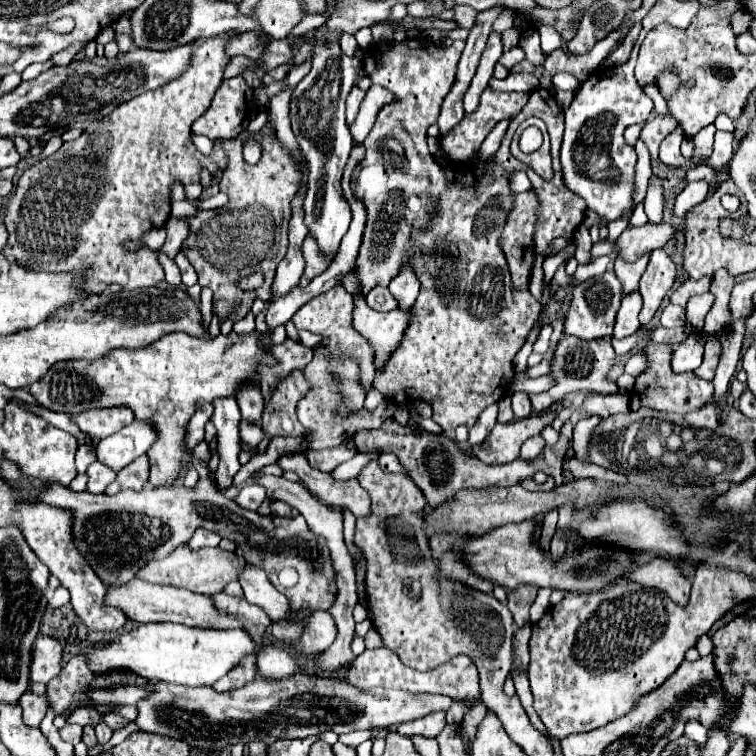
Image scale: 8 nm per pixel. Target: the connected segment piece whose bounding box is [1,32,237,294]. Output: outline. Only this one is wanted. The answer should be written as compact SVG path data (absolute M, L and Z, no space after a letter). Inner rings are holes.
M225 34L223 38L217 36L217 38L205 38L205 40L199 40L193 48L193 54L191 54L191 62L189 62L189 68L173 78L171 82L159 86L157 90L151 90L151 92L145 92L121 106L117 106L111 114L107 114L95 128L89 128L81 134L81 138L77 138L75 142L65 142L53 156L37 162L34 166L26 170L19 178L17 188L10 194L7 202L7 210L5 210L5 228L7 228L7 244L5 248L1 250L3 254L11 254L17 264L21 264L23 268L27 270L33 270L33 272L51 272L51 274L59 274L59 272L85 272L85 294L101 294L109 284L119 284L121 288L125 290L133 290L133 288L141 288L141 286L155 286L157 282L161 282L165 278L165 272L163 272L163 266L159 264L157 260L157 254L153 250L149 250L145 244L141 246L141 250L137 252L127 252L121 248L121 244L125 240L133 240L133 242L141 242L141 234L145 234L147 230L151 228L159 228L163 226L163 222L169 218L169 212L171 212L171 198L169 198L169 188L171 184L177 180L181 184L193 184L193 182L201 182L201 170L207 170L211 176L219 170L225 170L227 168L227 156L223 152L223 148L220 148L216 143L214 144L213 152L209 156L201 154L193 144L191 144L191 124L193 120L197 120L201 114L207 112L211 100L213 100L213 94L217 92L217 86L221 84L223 80L223 68L227 66L229 62L229 56L225 54L225 44L231 36L237 36L237 34Z

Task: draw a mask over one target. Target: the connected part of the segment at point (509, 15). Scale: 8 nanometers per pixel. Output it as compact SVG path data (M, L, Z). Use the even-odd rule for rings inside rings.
M505 9L499 18L494 22L492 31L503 33L505 30L513 27L514 23L514 11L511 9Z

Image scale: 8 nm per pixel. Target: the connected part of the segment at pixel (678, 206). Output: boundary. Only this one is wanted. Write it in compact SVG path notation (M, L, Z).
M695 180L695 182L687 184L685 190L675 200L675 214L683 218L689 210L693 210L699 202L703 202L707 198L707 192L709 192L707 180Z

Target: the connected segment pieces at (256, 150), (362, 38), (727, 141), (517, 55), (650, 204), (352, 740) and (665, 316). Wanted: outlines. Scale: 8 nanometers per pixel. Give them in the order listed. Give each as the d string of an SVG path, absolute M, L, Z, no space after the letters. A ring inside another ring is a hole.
M253 138L243 140L243 158L247 164L257 164L261 158L261 144Z
M363 28L354 35L358 46L362 49L368 49L374 44L371 29Z
M717 132L715 134L715 148L713 148L713 154L711 154L711 160L709 160L709 168L715 170L715 174L719 174L729 158L733 156L733 150L735 150L735 136L733 134L725 134L725 132Z
M515 46L513 50L509 50L509 52L503 52L501 54L501 58L499 58L499 64L503 64L507 70L511 70L513 66L517 66L521 59L525 58L525 54L523 54L523 50L519 48L519 46Z
M657 176L649 178L647 198L645 198L645 214L651 222L663 220L663 182Z
M367 730L367 732L351 732L351 734L343 734L343 736L339 736L339 742L343 742L345 746L353 746L353 748L357 748L363 740L369 740L371 738L371 732Z
M669 304L661 316L661 326L665 328L677 328L677 326L685 326L685 308L683 306L675 306L675 304Z

